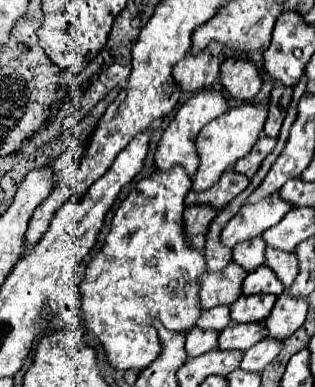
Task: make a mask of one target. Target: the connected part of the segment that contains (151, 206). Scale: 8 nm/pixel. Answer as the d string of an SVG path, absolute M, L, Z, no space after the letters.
M172 166L162 172L156 170L152 176L140 180L128 198L116 210L110 234L98 256L88 264L82 280L82 310L86 328L102 342L108 362L116 370L144 370L158 358L160 340L158 330L152 324L160 320L168 330L188 332L202 312L198 302L200 276L206 272L206 258L202 250L190 246L184 232L184 198L192 188L192 178L182 170L182 166Z

